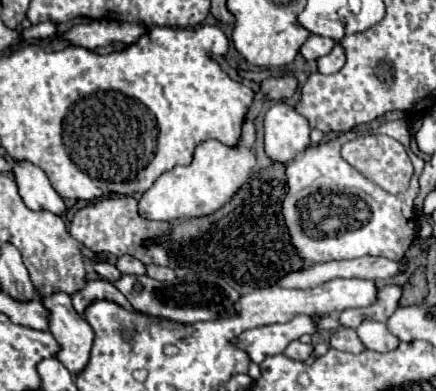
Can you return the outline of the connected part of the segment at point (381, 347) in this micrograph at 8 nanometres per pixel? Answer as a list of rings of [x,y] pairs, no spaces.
[[[364,320],[356,328],[356,332],[358,332],[362,344],[374,352],[390,352],[390,350],[396,350],[400,344],[400,340],[394,334],[390,334],[390,330],[386,328],[384,322]]]

